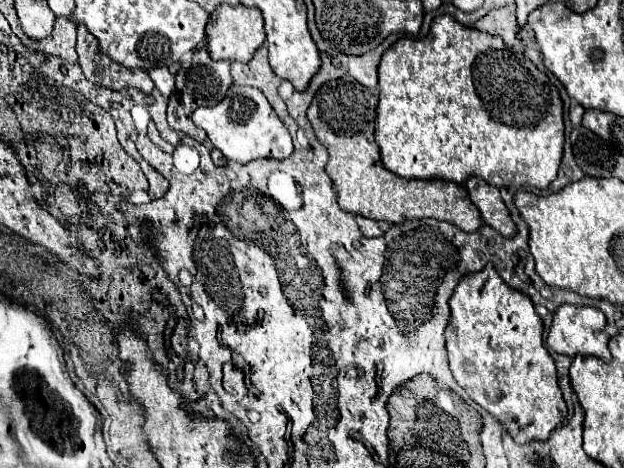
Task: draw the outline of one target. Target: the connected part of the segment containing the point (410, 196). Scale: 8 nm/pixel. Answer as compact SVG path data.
M343 77L321 85L311 101L311 107L307 109L307 119L315 131L315 137L325 145L329 153L329 163L325 171L331 177L333 187L337 189L339 209L387 223L403 223L405 219L433 217L449 221L461 231L477 231L481 225L481 217L463 185L449 183L443 179L409 181L393 175L383 167L377 143L373 139L375 107L375 93L357 83L353 77Z

